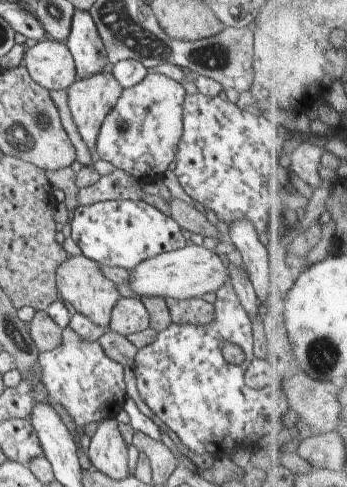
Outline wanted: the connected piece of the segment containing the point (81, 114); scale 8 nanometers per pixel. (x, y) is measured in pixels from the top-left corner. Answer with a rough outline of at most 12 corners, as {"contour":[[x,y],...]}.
{"contour":[[110,68],[76,79],[68,107],[95,150],[123,93]]}

